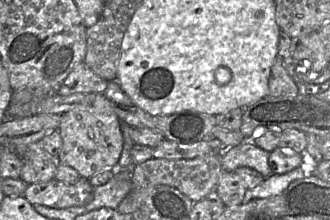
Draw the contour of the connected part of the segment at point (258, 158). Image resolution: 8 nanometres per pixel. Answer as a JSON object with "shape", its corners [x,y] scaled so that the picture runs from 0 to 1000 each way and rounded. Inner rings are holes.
{"shape":[[[742,636],[670,700],[673,782],[676,773],[712,782],[724,759],[752,759],[782,777],[800,809],[812,809],[827,791],[812,736],[815,700],[818,691],[764,650],[764,636]]]}

